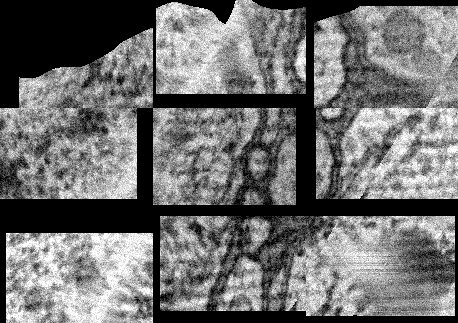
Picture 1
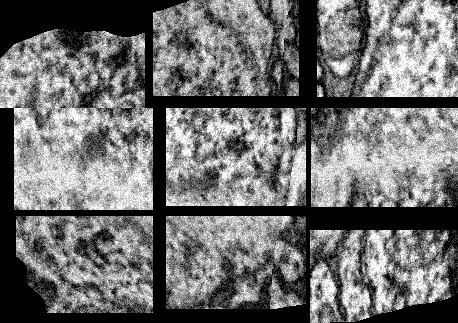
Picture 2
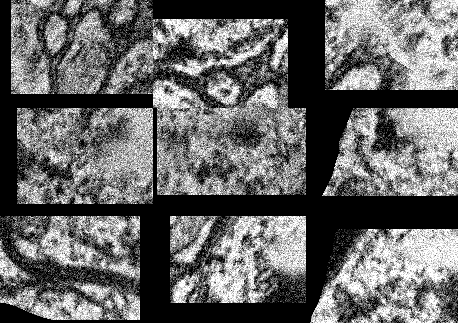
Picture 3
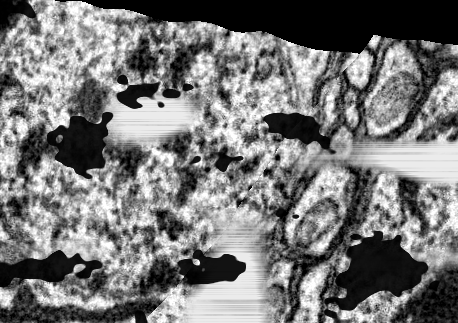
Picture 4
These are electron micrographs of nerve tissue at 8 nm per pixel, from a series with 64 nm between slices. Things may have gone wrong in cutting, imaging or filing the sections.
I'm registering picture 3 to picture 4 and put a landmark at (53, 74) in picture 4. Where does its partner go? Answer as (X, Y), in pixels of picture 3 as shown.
(420, 267)

